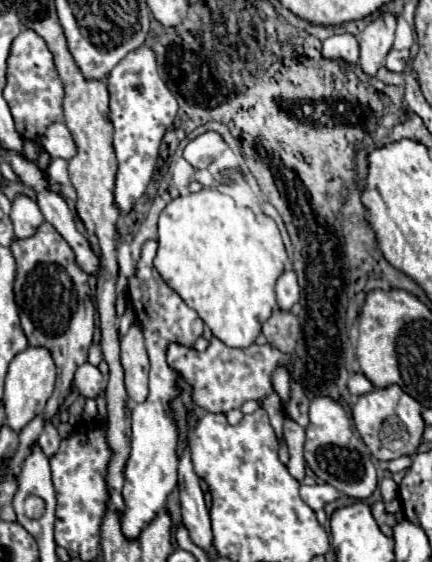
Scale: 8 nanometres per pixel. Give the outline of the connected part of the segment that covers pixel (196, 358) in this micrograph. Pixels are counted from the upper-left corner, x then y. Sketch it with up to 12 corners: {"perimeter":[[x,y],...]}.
{"perimeter":[[168,344],[166,362],[204,412],[262,402],[290,354],[270,344],[204,352]]}

